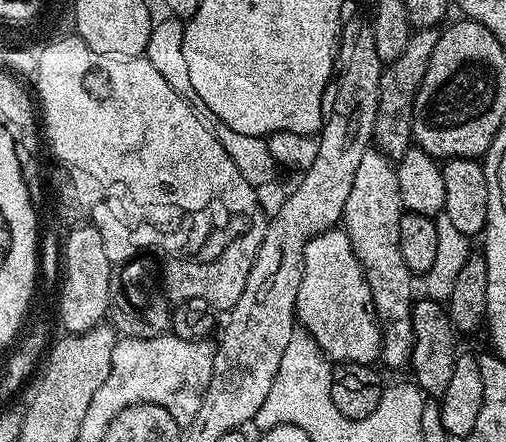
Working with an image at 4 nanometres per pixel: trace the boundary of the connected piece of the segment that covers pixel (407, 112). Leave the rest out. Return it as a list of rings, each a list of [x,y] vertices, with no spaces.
[[[437,27],[417,29],[411,35],[408,46],[404,46],[404,54],[383,67],[373,143],[392,160],[399,160],[411,145],[414,96],[420,82],[424,82],[424,74],[428,74],[428,62],[432,62],[432,50],[436,50],[438,33]]]

